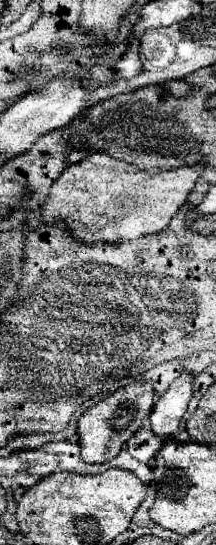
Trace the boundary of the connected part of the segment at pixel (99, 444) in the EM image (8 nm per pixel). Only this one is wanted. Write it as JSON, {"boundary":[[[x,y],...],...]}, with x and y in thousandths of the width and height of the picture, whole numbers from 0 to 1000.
{"boundary":[[[648,703],[583,706],[463,736],[454,743],[417,747],[370,769],[361,769],[361,817],[370,817],[370,839],[398,850],[500,850],[519,846],[574,813],[667,780],[704,754],[704,710],[657,710]]]}

